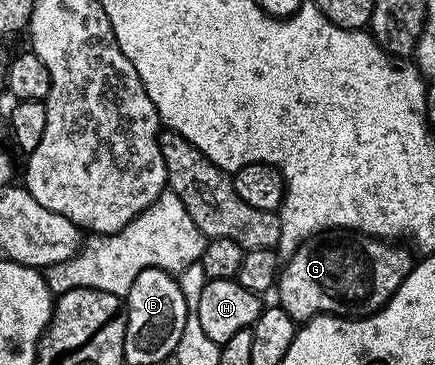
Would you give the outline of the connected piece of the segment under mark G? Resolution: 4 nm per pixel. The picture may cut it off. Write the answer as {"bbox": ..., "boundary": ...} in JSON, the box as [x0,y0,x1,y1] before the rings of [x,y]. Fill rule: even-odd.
{"bbox":[277,231,413,321],"boundary":[[[325,231],[318,235],[313,235],[306,239],[301,246],[282,264],[279,278],[277,280],[277,292],[279,291],[279,299],[277,299],[278,306],[285,309],[285,313],[289,313],[289,317],[293,317],[296,321],[306,321],[314,319],[317,315],[341,315],[344,317],[362,317],[371,315],[375,311],[379,311],[387,304],[393,297],[393,293],[397,293],[397,289],[401,285],[401,281],[405,281],[407,274],[411,272],[413,266],[413,258],[406,251],[406,246],[400,245],[395,241],[388,241],[386,239],[374,239],[371,235],[360,235],[349,231]]]}

